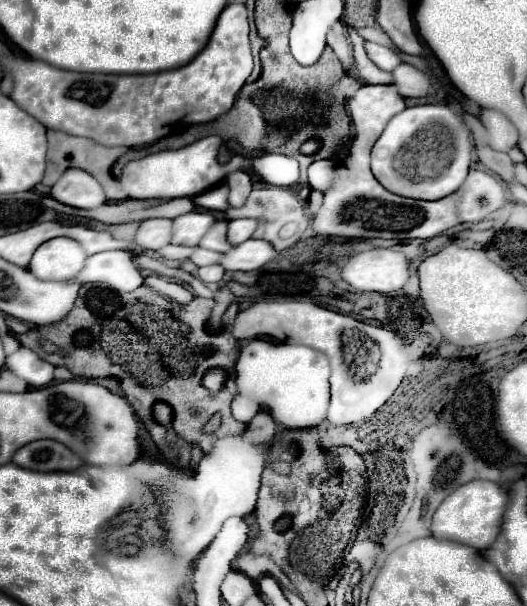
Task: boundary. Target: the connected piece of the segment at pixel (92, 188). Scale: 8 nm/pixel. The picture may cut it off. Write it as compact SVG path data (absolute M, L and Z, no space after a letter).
M70 168L52 186L50 196L74 208L98 208L106 202L106 194L100 182L92 174L84 170L76 170L76 168Z

